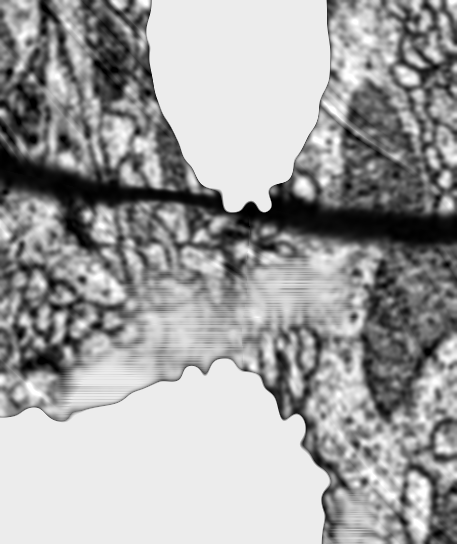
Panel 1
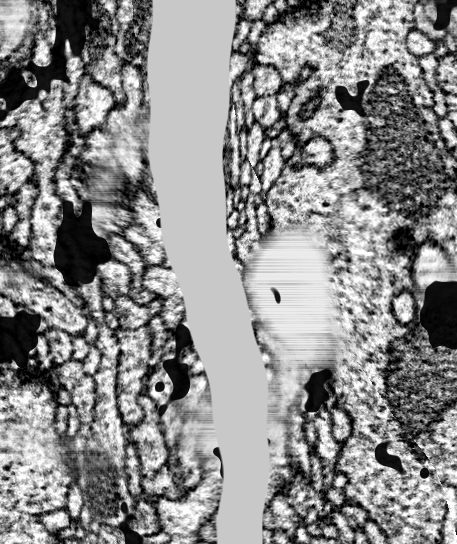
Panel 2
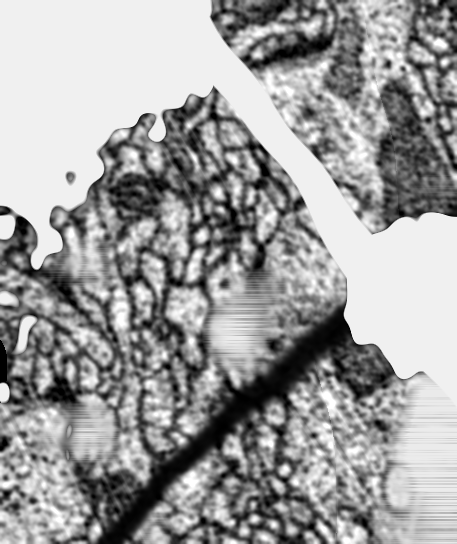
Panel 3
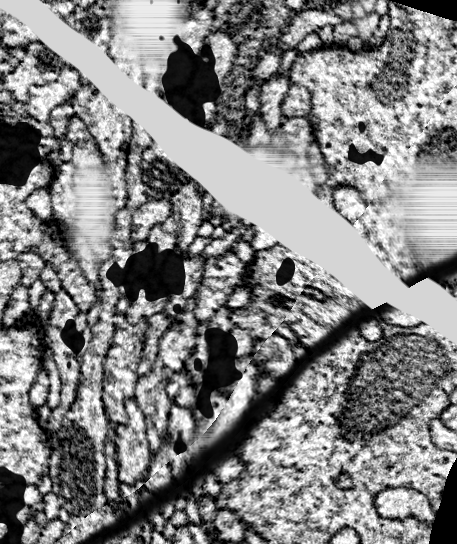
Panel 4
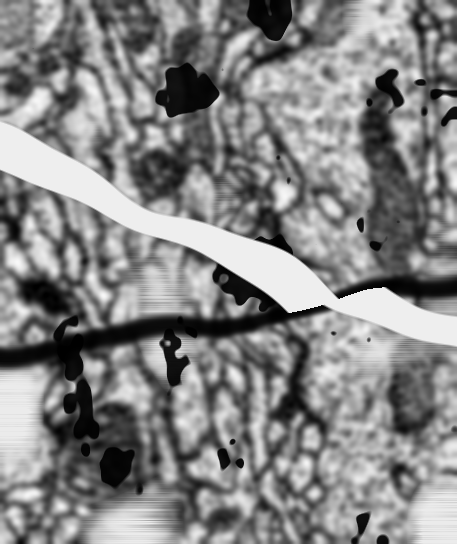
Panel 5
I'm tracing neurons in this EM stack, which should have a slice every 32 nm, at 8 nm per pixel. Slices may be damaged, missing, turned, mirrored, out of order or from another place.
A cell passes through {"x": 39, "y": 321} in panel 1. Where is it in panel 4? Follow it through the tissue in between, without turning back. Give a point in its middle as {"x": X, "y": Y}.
{"x": 37, "y": 289}

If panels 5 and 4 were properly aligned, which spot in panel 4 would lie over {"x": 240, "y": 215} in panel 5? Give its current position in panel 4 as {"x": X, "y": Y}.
{"x": 219, "y": 242}

